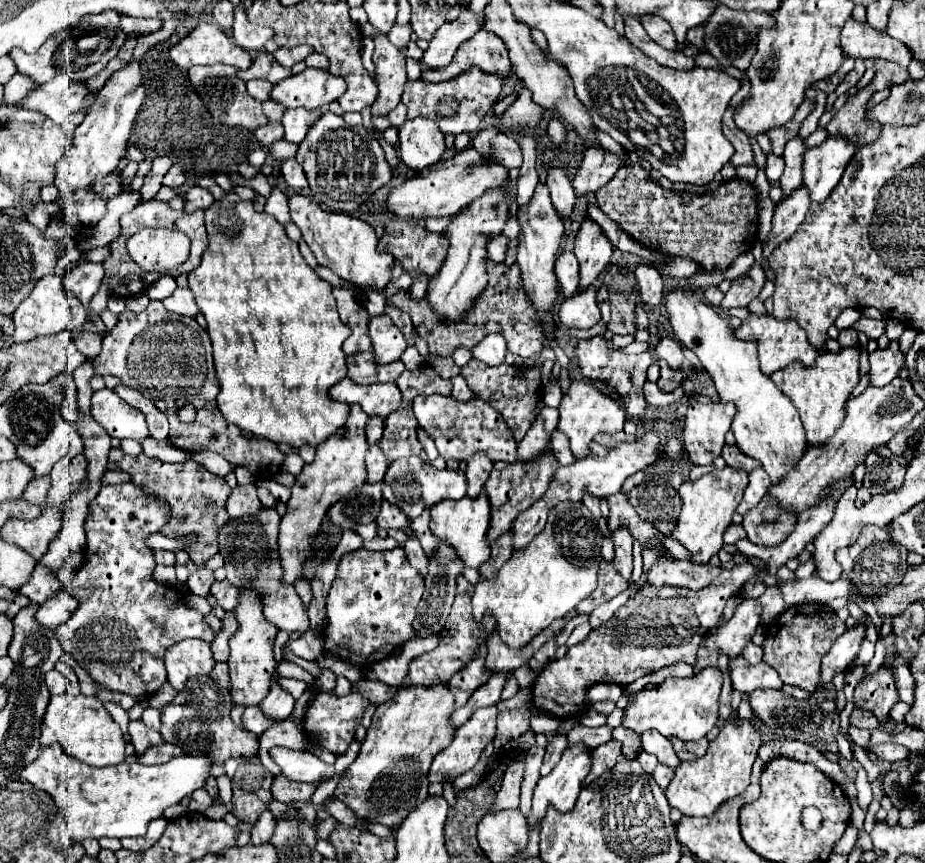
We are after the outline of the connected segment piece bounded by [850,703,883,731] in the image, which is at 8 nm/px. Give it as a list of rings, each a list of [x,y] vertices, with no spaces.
[[[854,703],[854,708],[850,716],[850,725],[871,731],[880,728],[883,723],[881,723],[872,713],[869,713],[869,711],[856,707]]]

